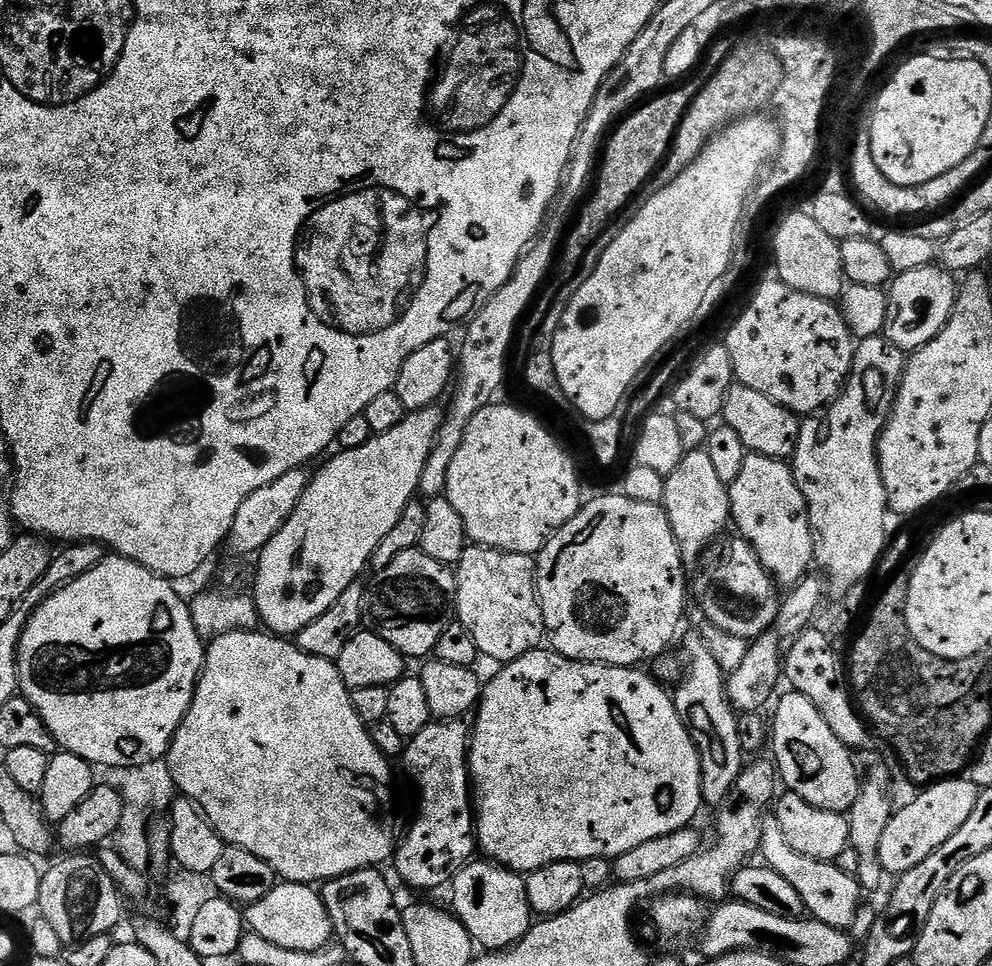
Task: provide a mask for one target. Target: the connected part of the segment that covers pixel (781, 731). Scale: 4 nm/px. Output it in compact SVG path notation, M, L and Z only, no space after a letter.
M785 692L784 697L781 695L775 701L776 717L770 720L770 752L772 748L771 755L782 784L784 780L783 787L810 802L810 806L841 814L851 812L862 787L862 776L856 773L856 764L852 761L853 753L826 726L826 718L818 714L818 706L810 698L801 692Z

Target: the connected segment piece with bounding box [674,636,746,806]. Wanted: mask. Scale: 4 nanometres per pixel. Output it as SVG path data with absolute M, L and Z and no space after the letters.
M700 636L686 637L684 649L678 652L678 656L682 661L682 679L674 688L676 709L700 755L705 805L718 806L726 794L730 794L746 766L746 753L738 742L738 716L728 701L726 668L720 665L711 646Z

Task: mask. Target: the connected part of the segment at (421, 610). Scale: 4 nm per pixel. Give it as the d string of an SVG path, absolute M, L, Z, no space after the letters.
M413 550L398 554L390 566L375 573L371 577L372 585L367 585L364 594L364 618L363 623L367 631L381 636L390 646L394 646L405 658L412 656L424 656L428 658L435 653L438 638L442 638L442 630L446 630L448 624L453 623L456 610L456 574L451 567L434 562L424 552Z

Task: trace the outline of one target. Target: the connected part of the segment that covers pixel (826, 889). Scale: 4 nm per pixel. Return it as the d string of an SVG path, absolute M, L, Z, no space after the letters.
M774 814L765 815L764 820L760 823L758 856L759 859L764 859L761 861L767 868L782 874L782 878L786 878L786 882L790 882L790 886L794 886L794 890L798 890L798 898L802 898L805 913L811 919L826 922L826 926L831 928L851 929L856 911L860 909L862 903L860 881L855 876L838 870L835 862L815 860L806 858L806 854L798 854L798 850L794 850L794 846L790 846L786 842L786 838L782 834L782 826L778 826L778 818Z

